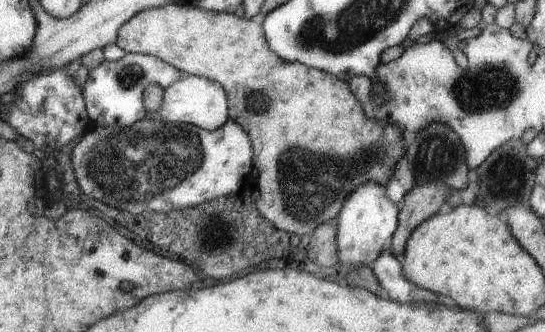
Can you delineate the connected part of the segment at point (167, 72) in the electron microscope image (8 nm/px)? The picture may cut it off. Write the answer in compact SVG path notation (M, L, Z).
M125 53L118 61L104 60L94 67L89 72L87 80L83 86L83 95L85 102L87 103L88 115L91 118L94 126L116 126L125 127L135 125L137 120L141 120L144 116L145 108L143 105L143 92L148 85L160 85L162 89L172 84L172 81L176 81L181 73L167 65L166 62L161 61L159 58L150 55L130 54Z

